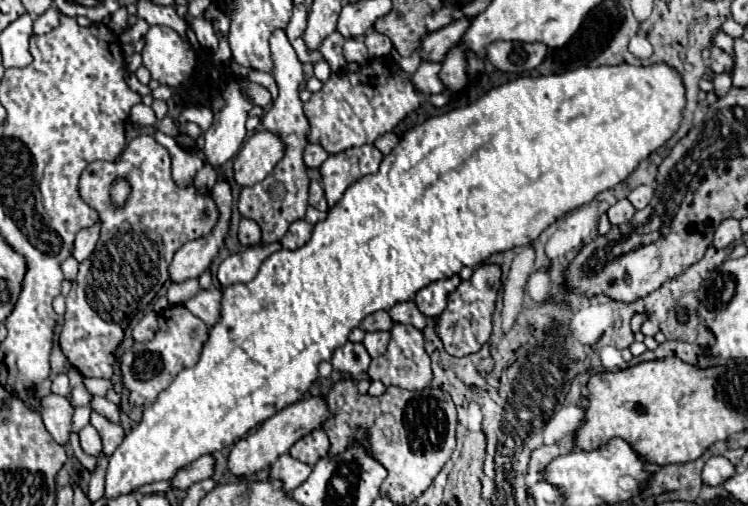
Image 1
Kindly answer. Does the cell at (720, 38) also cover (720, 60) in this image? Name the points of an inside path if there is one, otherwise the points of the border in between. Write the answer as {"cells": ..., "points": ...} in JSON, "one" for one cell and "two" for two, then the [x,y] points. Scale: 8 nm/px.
{"cells":"two","points":[[712,44],[719,47],[719,49],[726,51],[727,53],[729,53],[729,55],[734,56]]}

